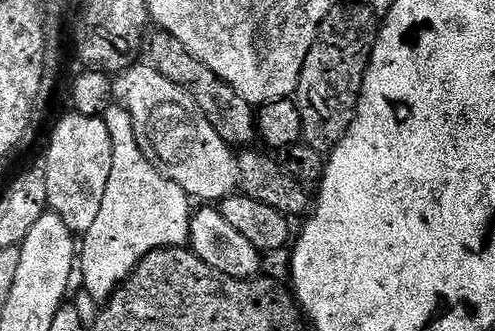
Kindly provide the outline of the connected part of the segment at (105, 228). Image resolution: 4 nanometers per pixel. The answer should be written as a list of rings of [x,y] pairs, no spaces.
[[[114,104],[102,117],[111,140],[109,183],[102,196],[98,219],[82,236],[78,248],[79,275],[81,272],[84,286],[98,306],[107,302],[150,252],[166,247],[185,247],[189,243],[189,224],[194,212],[187,192],[145,157],[128,110],[122,104]]]

